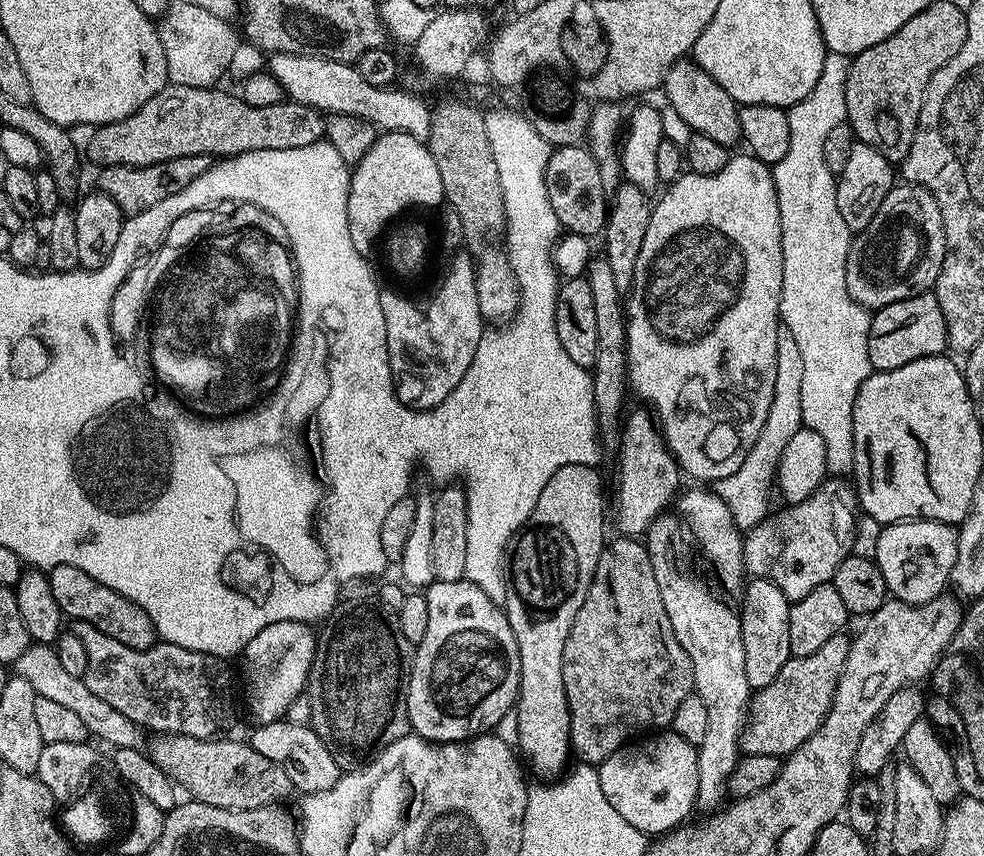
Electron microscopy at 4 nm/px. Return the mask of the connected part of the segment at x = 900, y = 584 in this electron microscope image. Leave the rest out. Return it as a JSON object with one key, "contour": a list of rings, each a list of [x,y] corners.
{"contour":[[[904,520],[900,524],[885,524],[879,531],[876,536],[874,559],[882,570],[882,578],[886,578],[889,593],[895,599],[913,606],[929,604],[949,587],[954,560],[958,558],[958,531],[953,525],[937,520]]]}

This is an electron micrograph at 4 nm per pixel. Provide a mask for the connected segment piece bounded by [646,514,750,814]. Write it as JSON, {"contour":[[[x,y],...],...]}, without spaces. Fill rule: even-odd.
{"contour":[[[668,515],[657,516],[648,527],[646,547],[654,566],[654,578],[658,578],[658,590],[662,590],[662,606],[666,606],[670,626],[674,626],[674,638],[682,642],[682,650],[686,650],[692,663],[695,695],[706,702],[710,730],[706,730],[706,738],[702,738],[698,746],[696,808],[704,814],[712,814],[725,803],[728,780],[742,755],[740,738],[744,735],[750,703],[746,650],[742,646],[737,609],[716,600],[715,594],[692,573],[692,560],[688,557],[689,541],[682,531],[681,521],[675,515]]]}

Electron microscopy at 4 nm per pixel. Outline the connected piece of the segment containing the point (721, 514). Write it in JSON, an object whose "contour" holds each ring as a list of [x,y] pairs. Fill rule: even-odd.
{"contour":[[[692,486],[692,487],[696,487],[696,488],[690,489],[689,492],[681,491],[679,493],[678,499],[675,501],[675,504],[674,504],[674,508],[675,508],[675,506],[677,508],[677,510],[675,509],[675,511],[678,513],[679,519],[682,521],[683,527],[685,529],[687,529],[687,531],[690,533],[690,536],[691,536],[690,531],[692,531],[693,537],[691,536],[691,539],[694,541],[694,544],[695,544],[694,539],[696,539],[696,544],[698,547],[701,548],[702,551],[704,551],[705,558],[708,560],[712,560],[712,568],[714,571],[716,571],[716,576],[718,579],[720,579],[721,586],[724,587],[725,590],[728,592],[736,592],[736,594],[743,593],[744,586],[746,583],[746,569],[744,566],[744,536],[742,535],[740,529],[736,527],[736,523],[734,522],[734,518],[730,518],[730,510],[726,510],[726,502],[722,502],[722,498],[718,498],[716,496],[715,491],[708,490],[708,492],[703,492],[703,490],[700,489],[703,487],[700,487],[700,486]]]}

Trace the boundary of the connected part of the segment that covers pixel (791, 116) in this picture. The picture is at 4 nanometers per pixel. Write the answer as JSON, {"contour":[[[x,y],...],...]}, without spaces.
{"contour":[[[828,52],[822,62],[822,74],[818,74],[818,82],[814,82],[814,90],[806,94],[797,104],[793,104],[787,109],[788,121],[790,122],[790,150],[786,158],[782,158],[778,163],[771,165],[774,186],[778,194],[778,214],[782,222],[782,294],[780,295],[780,318],[784,325],[794,334],[794,342],[798,342],[798,351],[802,353],[802,418],[804,427],[814,430],[822,438],[823,445],[826,446],[826,466],[829,473],[836,478],[844,478],[852,472],[854,466],[854,398],[866,382],[866,378],[871,376],[874,369],[870,362],[868,353],[868,335],[870,334],[870,322],[872,317],[869,309],[863,308],[846,290],[846,258],[852,245],[853,233],[846,226],[846,221],[842,219],[842,214],[838,214],[838,202],[836,201],[836,176],[826,166],[826,158],[822,158],[822,149],[826,142],[826,137],[830,135],[830,130],[834,126],[845,123],[848,119],[846,114],[846,78],[848,77],[849,57],[838,54],[837,52]]]}

